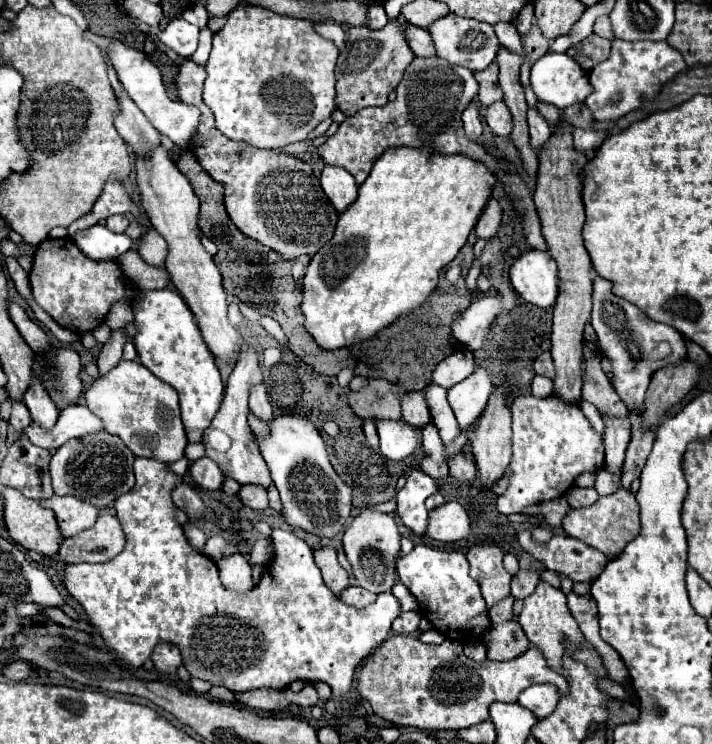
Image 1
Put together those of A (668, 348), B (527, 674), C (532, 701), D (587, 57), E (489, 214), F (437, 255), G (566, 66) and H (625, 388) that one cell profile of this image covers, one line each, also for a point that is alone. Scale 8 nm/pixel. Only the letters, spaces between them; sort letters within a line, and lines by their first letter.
A H
B
C
D
E
F
G

